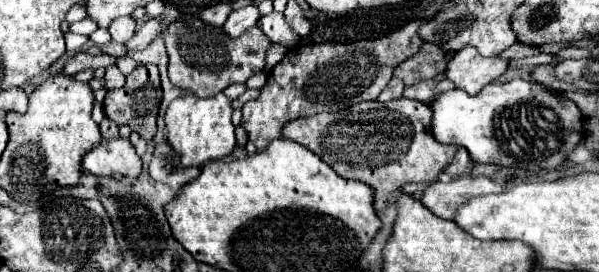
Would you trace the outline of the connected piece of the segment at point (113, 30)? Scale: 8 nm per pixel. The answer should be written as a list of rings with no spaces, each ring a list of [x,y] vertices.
[[[118,17],[110,23],[108,29],[110,29],[110,35],[116,43],[126,43],[134,35],[136,21],[132,17]]]

